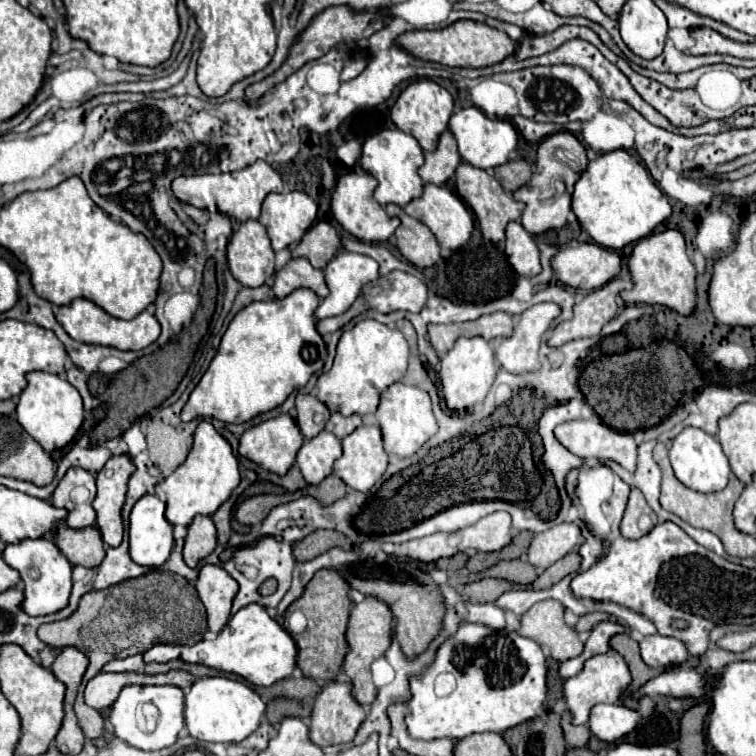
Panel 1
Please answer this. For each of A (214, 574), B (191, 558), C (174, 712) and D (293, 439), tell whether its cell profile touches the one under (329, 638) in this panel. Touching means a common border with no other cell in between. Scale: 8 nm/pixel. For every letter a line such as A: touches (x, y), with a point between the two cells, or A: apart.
A: apart
B: apart
C: apart
D: apart

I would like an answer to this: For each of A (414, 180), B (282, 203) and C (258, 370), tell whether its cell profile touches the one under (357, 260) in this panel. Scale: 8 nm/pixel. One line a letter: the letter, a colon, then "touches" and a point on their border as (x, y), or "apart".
A: apart
B: apart
C: touches (315, 309)

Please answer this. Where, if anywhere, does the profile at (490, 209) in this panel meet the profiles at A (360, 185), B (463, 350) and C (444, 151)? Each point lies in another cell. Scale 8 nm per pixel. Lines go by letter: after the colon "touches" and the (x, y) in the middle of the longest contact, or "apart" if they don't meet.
A: apart
B: apart
C: touches (455, 170)

